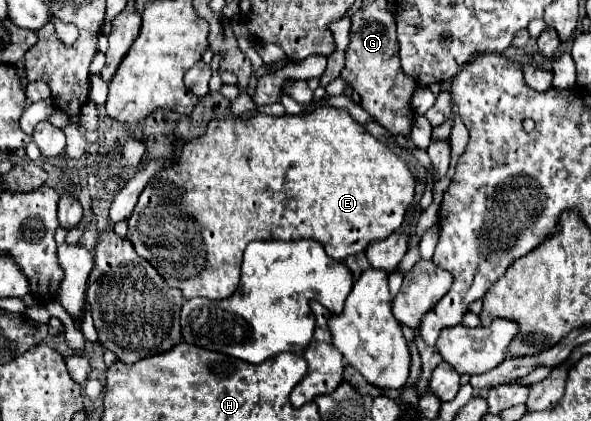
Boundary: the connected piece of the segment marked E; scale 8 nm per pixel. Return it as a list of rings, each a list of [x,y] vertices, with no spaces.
[[[320,107],[320,109],[312,111],[312,113],[282,115],[282,117],[270,117],[270,115],[258,113],[256,117],[248,119],[248,123],[242,121],[242,119],[232,119],[232,117],[210,121],[206,133],[202,137],[196,137],[196,139],[184,143],[178,161],[174,165],[166,167],[166,169],[160,169],[158,173],[160,173],[160,177],[156,175],[144,187],[142,195],[138,197],[134,213],[128,219],[128,239],[134,245],[134,251],[140,257],[144,257],[160,273],[160,277],[170,287],[182,291],[184,299],[192,299],[192,297],[198,297],[198,295],[206,297],[206,299],[228,299],[234,293],[234,289],[238,289],[238,285],[240,285],[242,253],[244,253],[246,245],[252,243],[252,241],[316,239],[316,241],[320,241],[324,245],[324,249],[326,249],[326,253],[330,257],[334,257],[338,261],[344,261],[344,257],[364,251],[372,241],[386,239],[388,235],[398,231],[398,227],[404,221],[406,209],[414,199],[414,187],[416,187],[414,177],[408,171],[406,163],[386,143],[372,137],[344,109],[336,109],[336,107]]]

